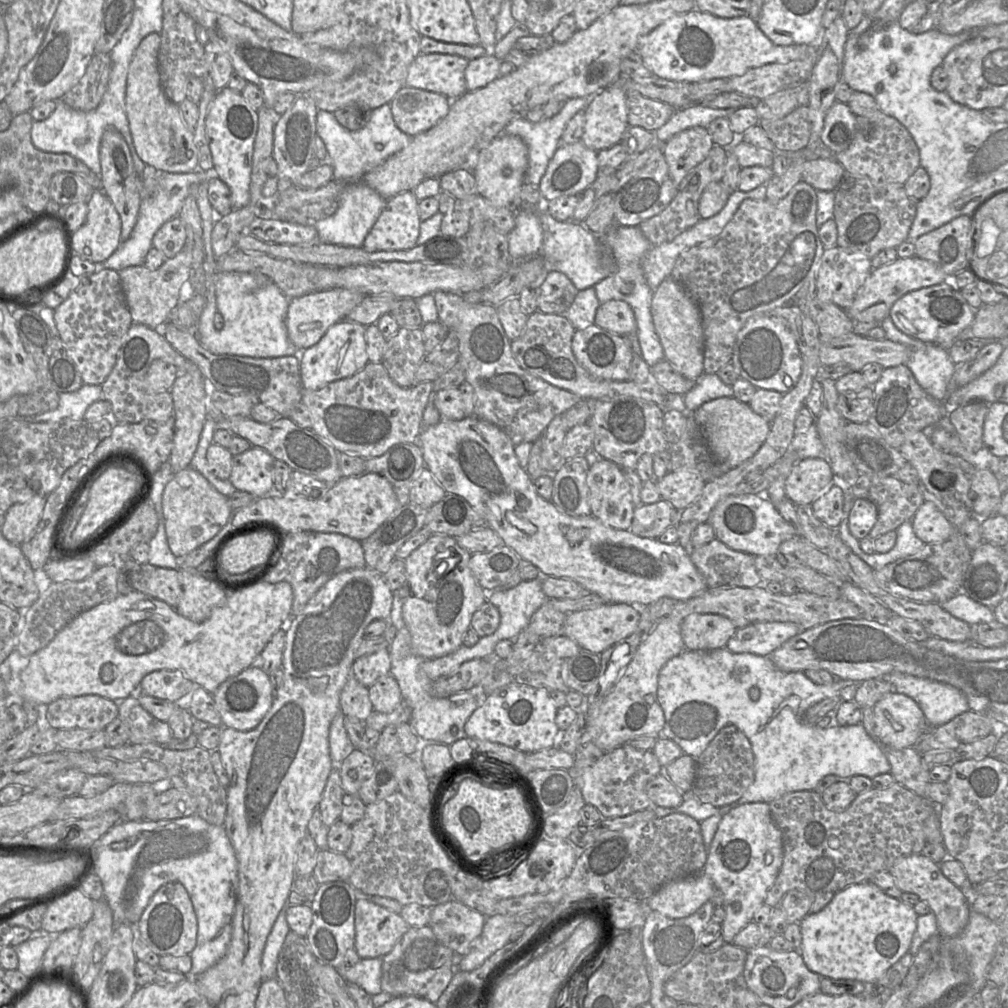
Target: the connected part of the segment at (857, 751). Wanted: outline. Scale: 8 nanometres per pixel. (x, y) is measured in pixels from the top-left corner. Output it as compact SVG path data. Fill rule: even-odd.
M725 647L714 649L711 651L692 651L685 649L679 655L670 659L660 670L658 677L658 702L664 712L665 725L662 729L664 737L667 737L676 742L684 754L690 755L694 759L697 759L707 748L709 743L718 734L718 732L728 725L735 725L738 727L749 739L752 751L754 755L754 781L744 792L741 798L731 804L728 804L730 810L745 803L751 802L766 802L770 803L781 796L794 791L801 790L814 790L818 782L827 775L835 775L841 778L851 778L856 775L866 776L870 779L880 774L890 773L891 766L885 755L882 746L873 738L871 738L861 723L851 726L835 726L832 728L821 728L817 725L809 725L804 723L803 715L806 710L813 704L829 697L839 696L842 701L854 701L854 697L860 683L846 682L844 680L835 679L833 683L829 685L820 685L810 680L804 672L785 672L778 669L769 656L760 656L752 653L733 653ZM740 669L740 677L735 679L733 677L733 671ZM752 687L759 688L760 697L757 700L752 700L749 697L749 691Z

